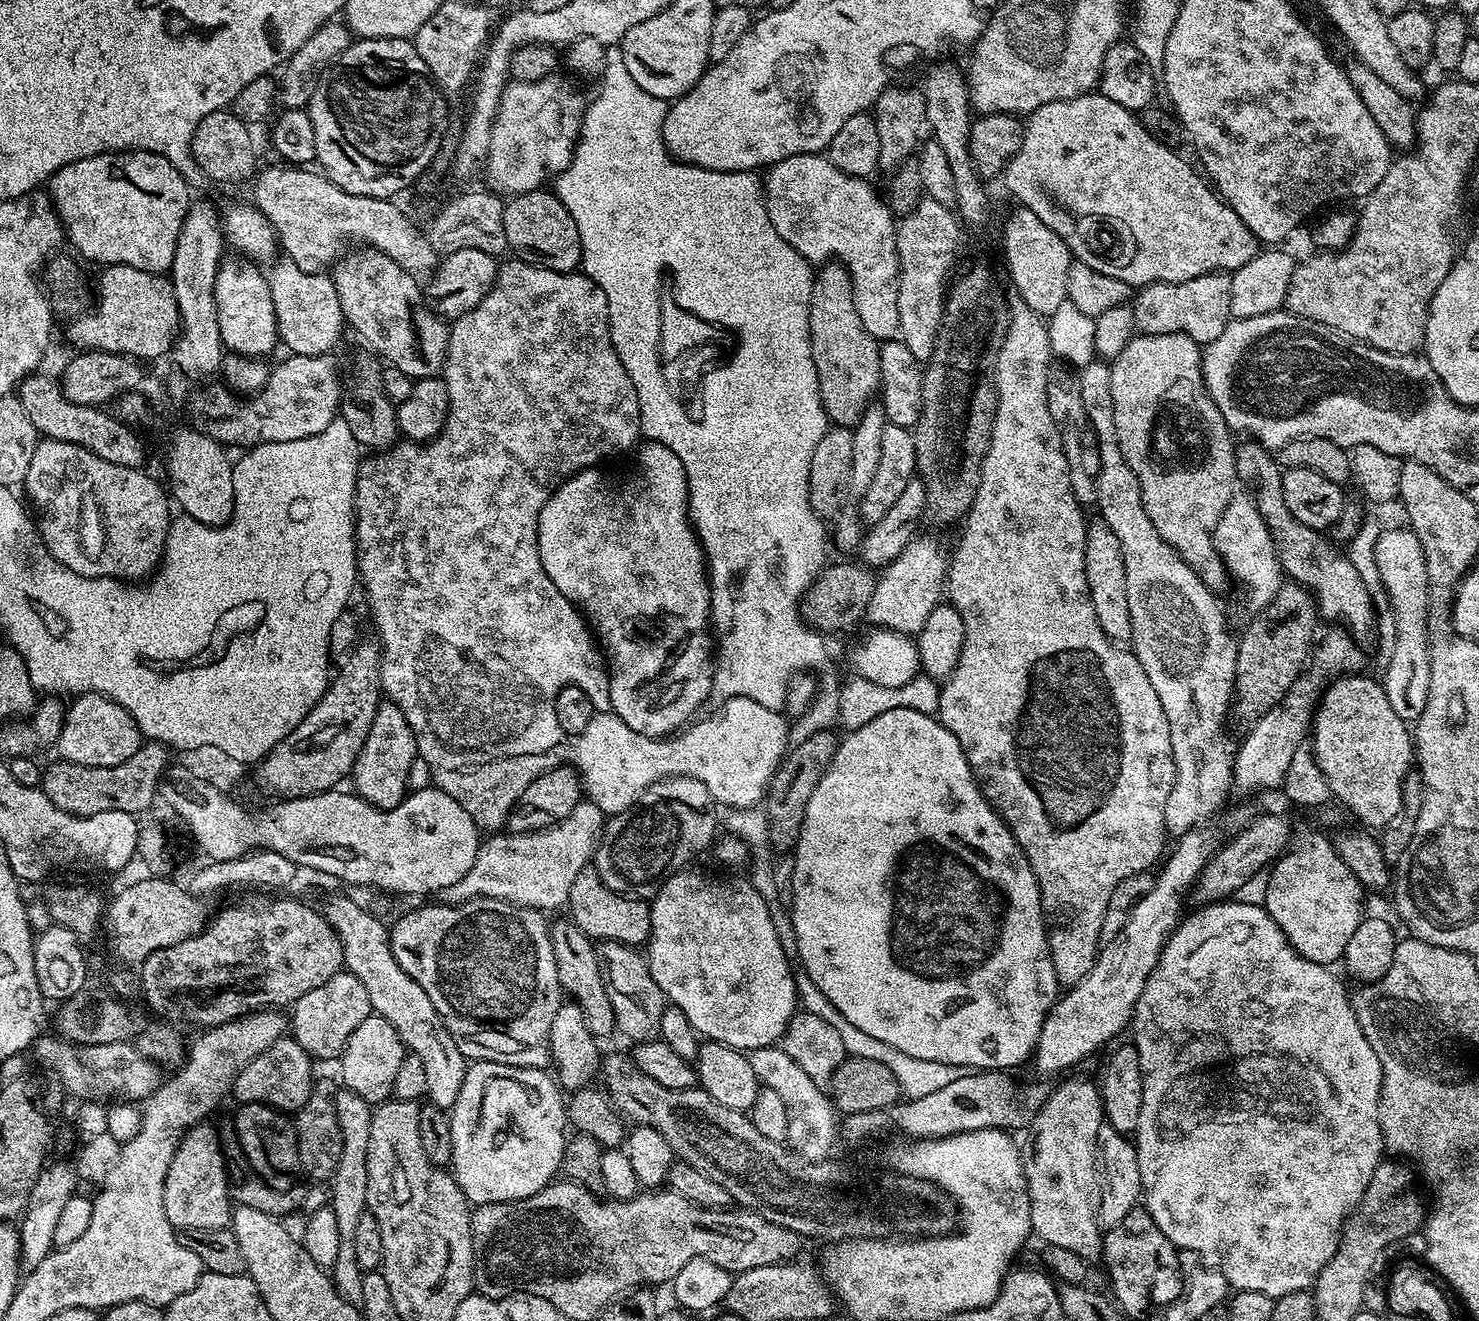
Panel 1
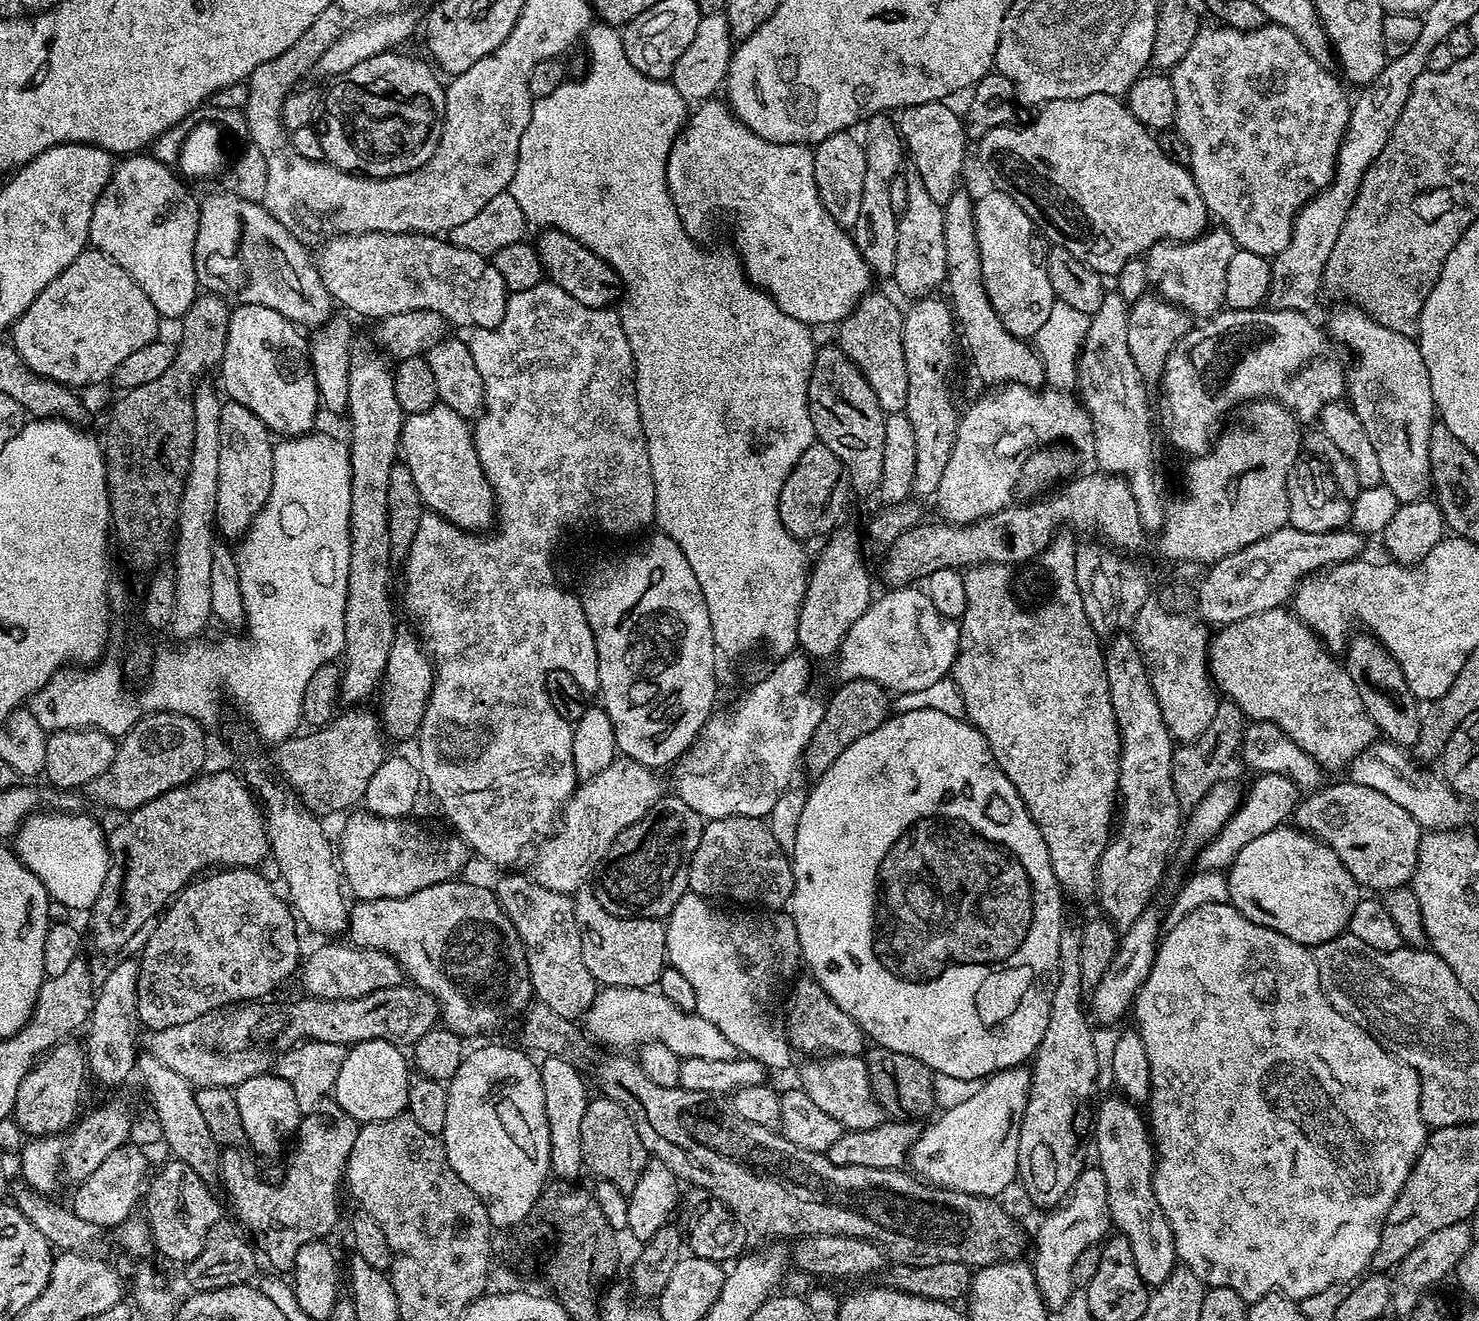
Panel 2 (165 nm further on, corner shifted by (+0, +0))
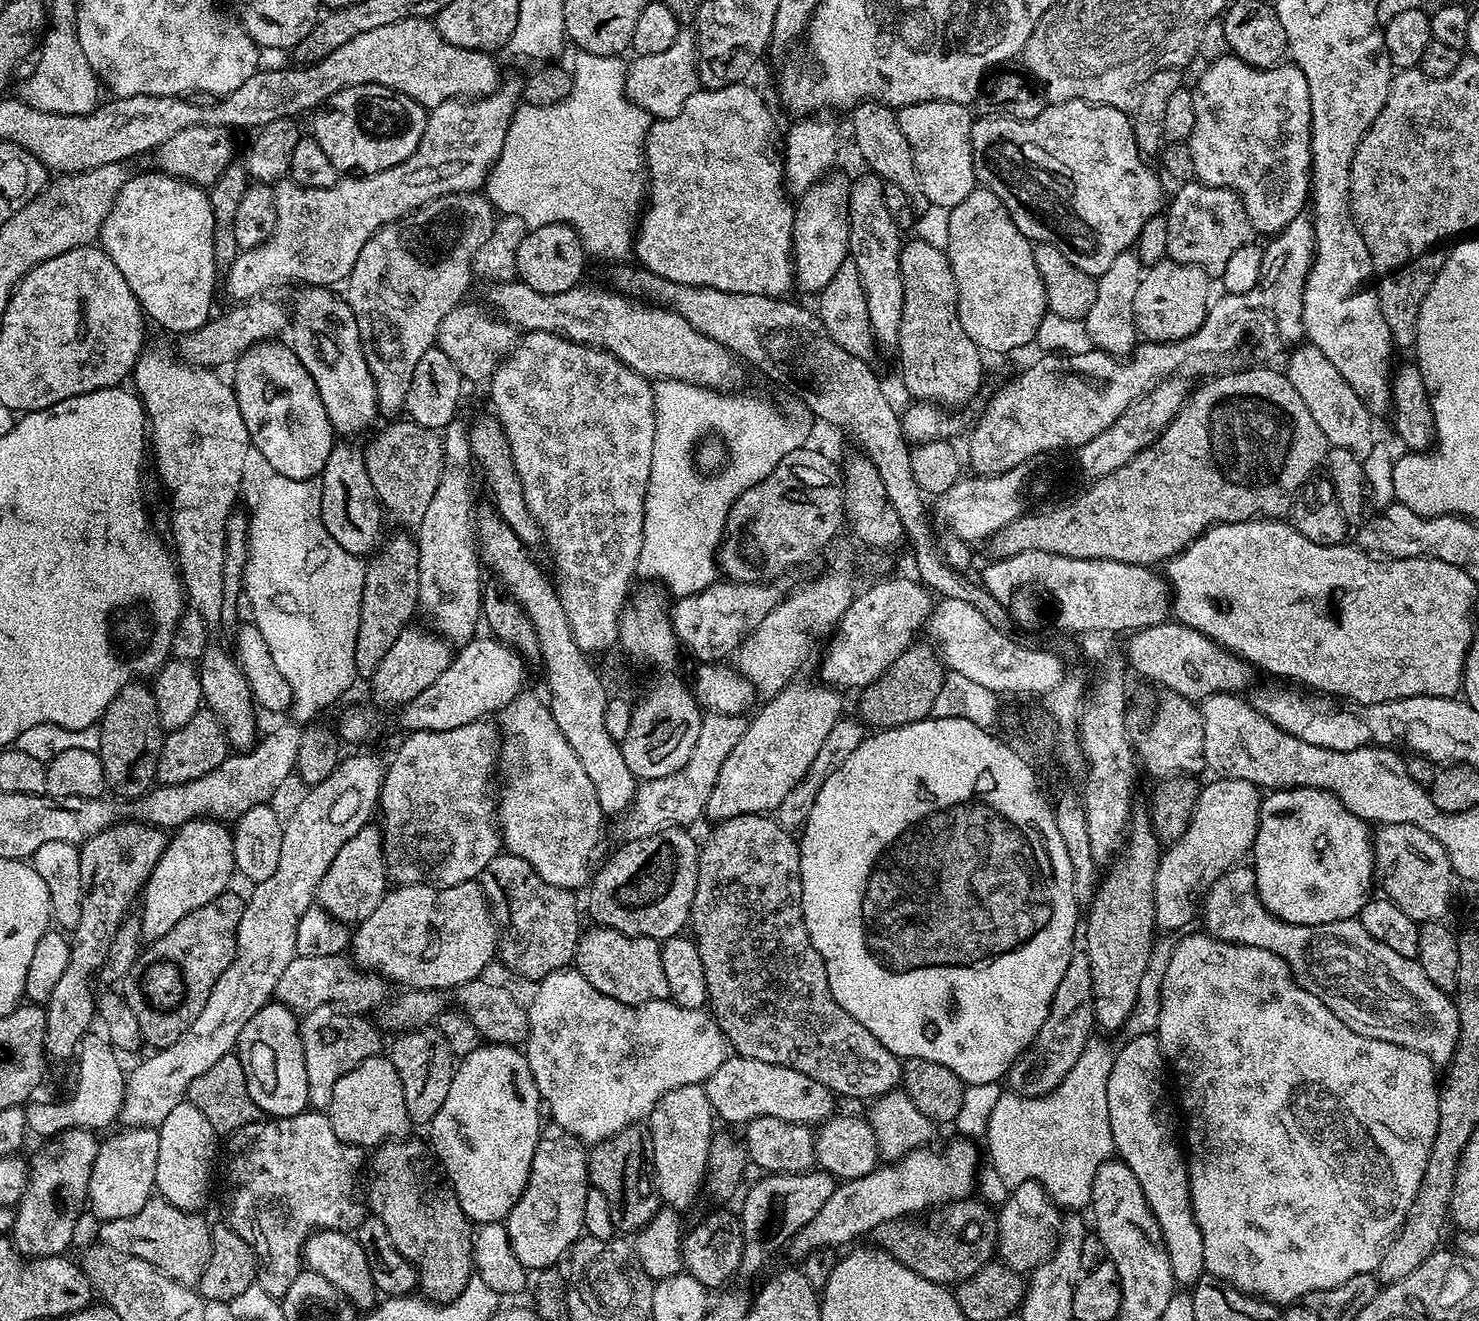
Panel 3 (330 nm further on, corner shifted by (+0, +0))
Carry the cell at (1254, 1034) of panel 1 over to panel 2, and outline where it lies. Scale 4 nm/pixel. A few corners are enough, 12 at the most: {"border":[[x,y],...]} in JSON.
{"border":[[1203,904],[1136,993],[1177,1261],[1363,1277],[1430,1129],[1312,948]]}

